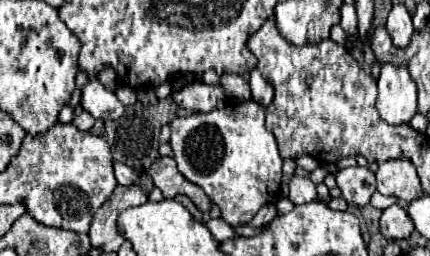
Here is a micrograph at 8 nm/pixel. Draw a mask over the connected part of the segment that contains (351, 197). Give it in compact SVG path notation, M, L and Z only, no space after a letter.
M346 167L334 173L334 179L342 191L342 197L348 203L354 203L358 207L366 205L376 191L376 179L374 173L368 167Z

